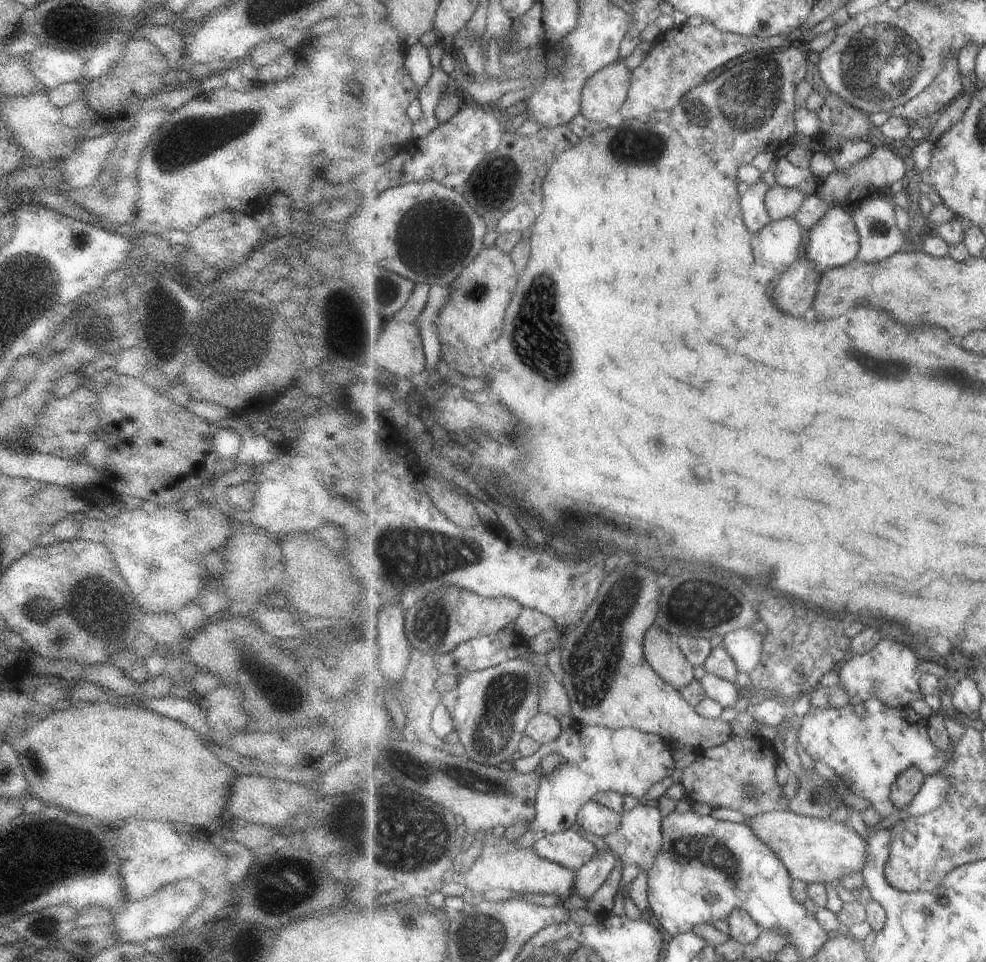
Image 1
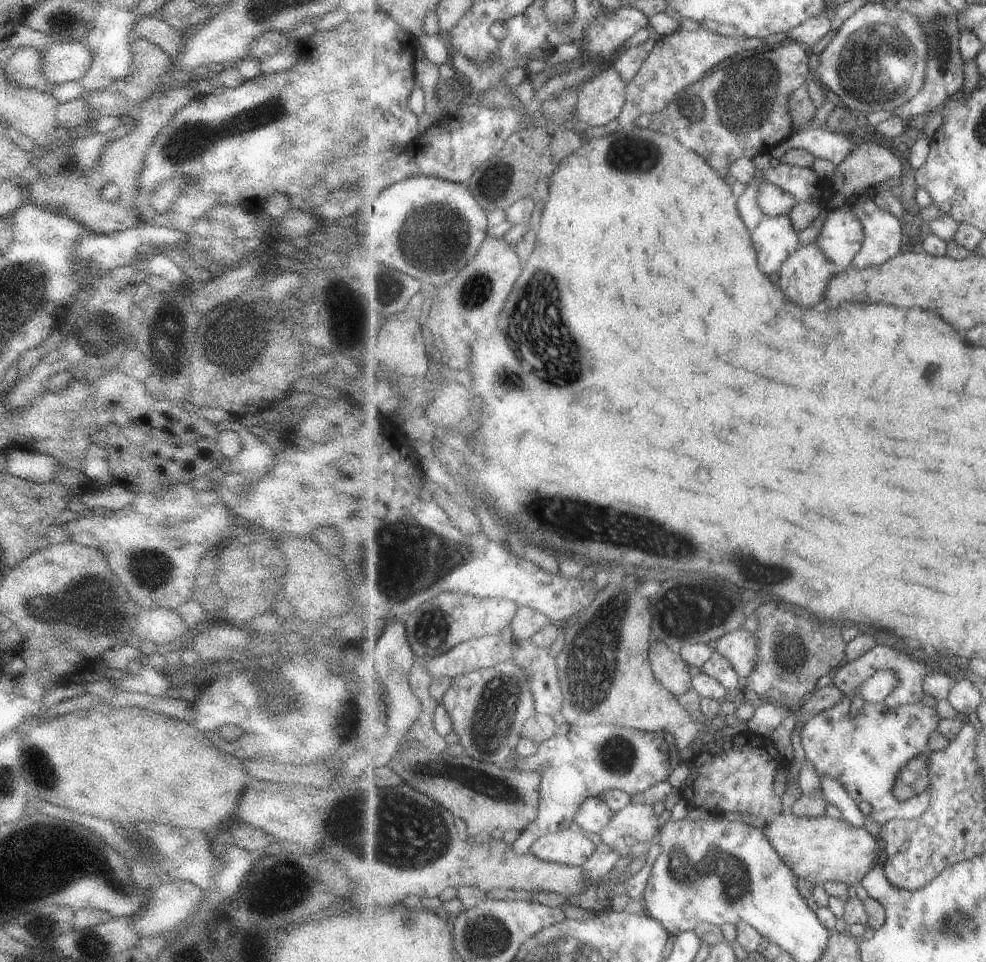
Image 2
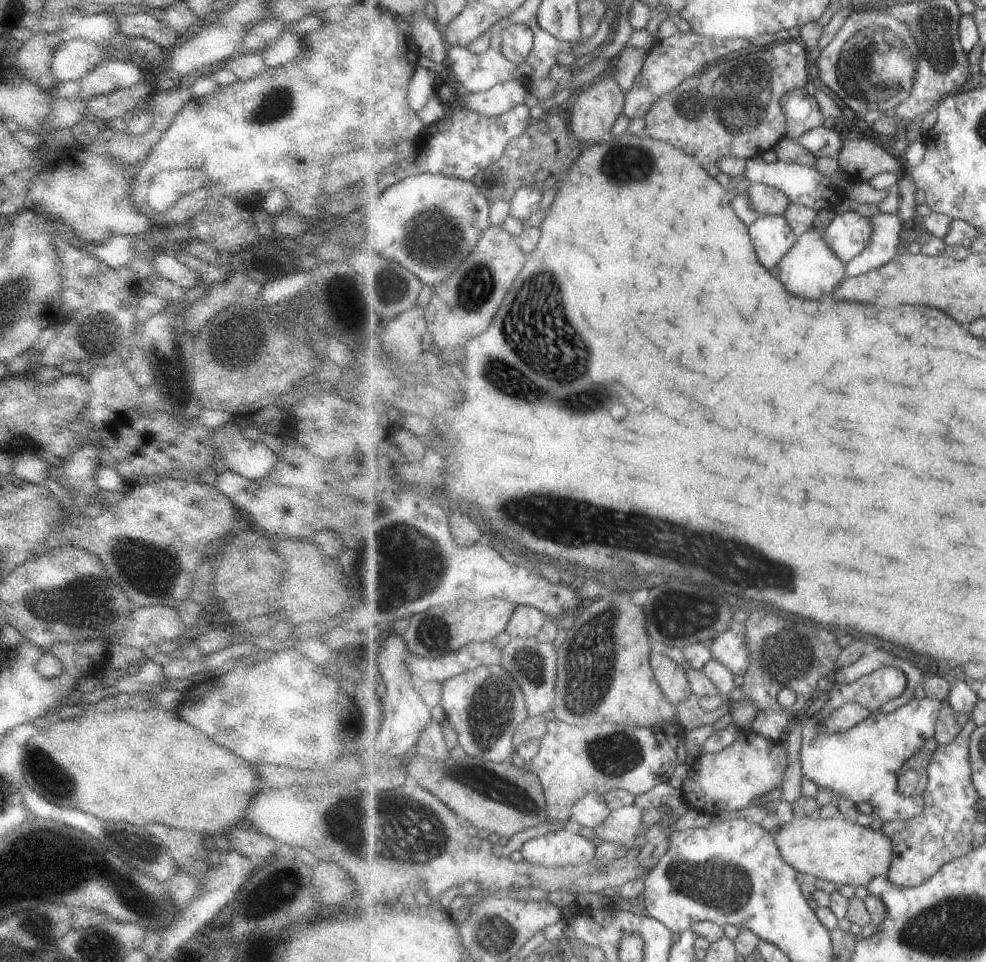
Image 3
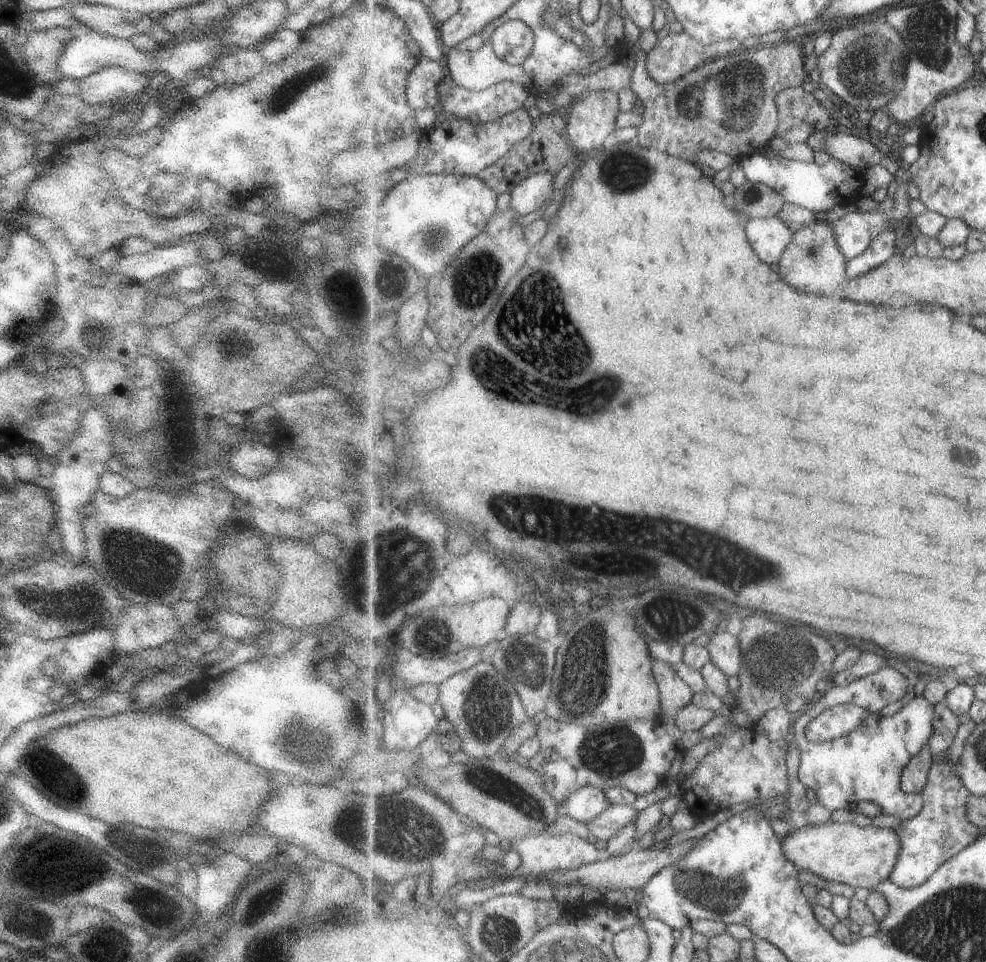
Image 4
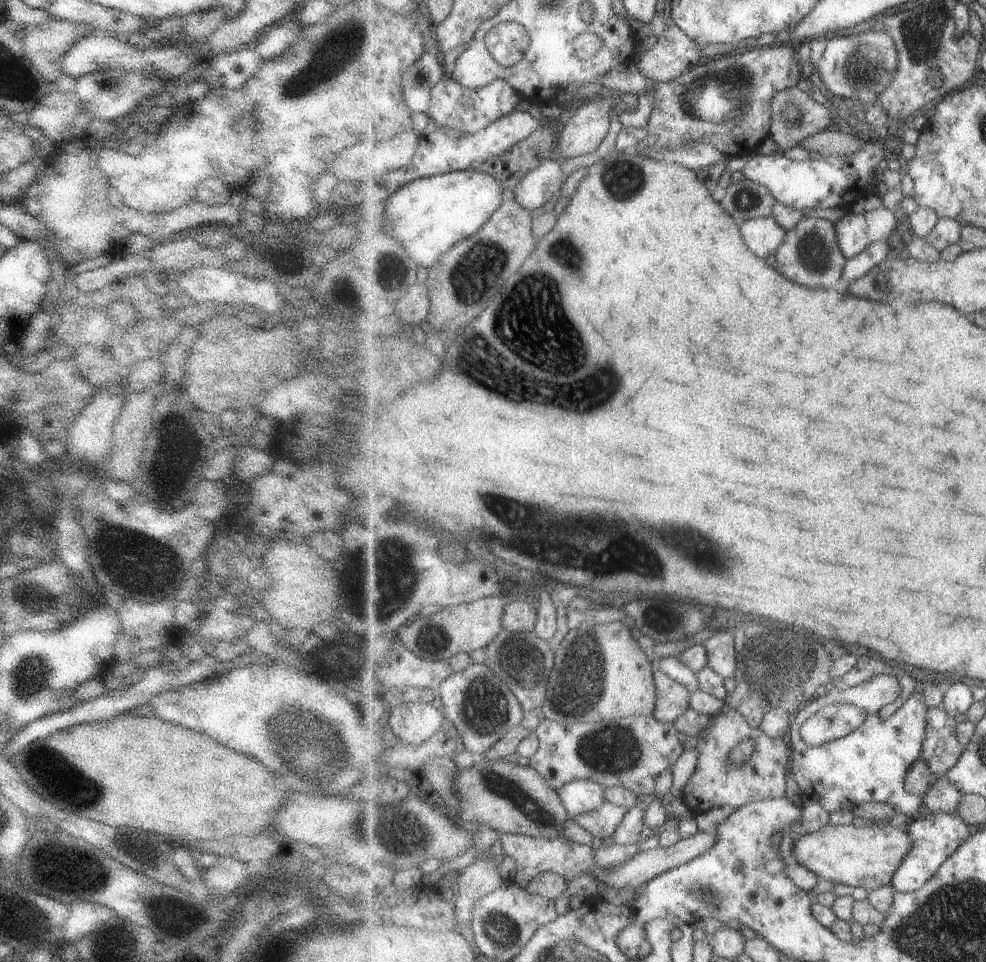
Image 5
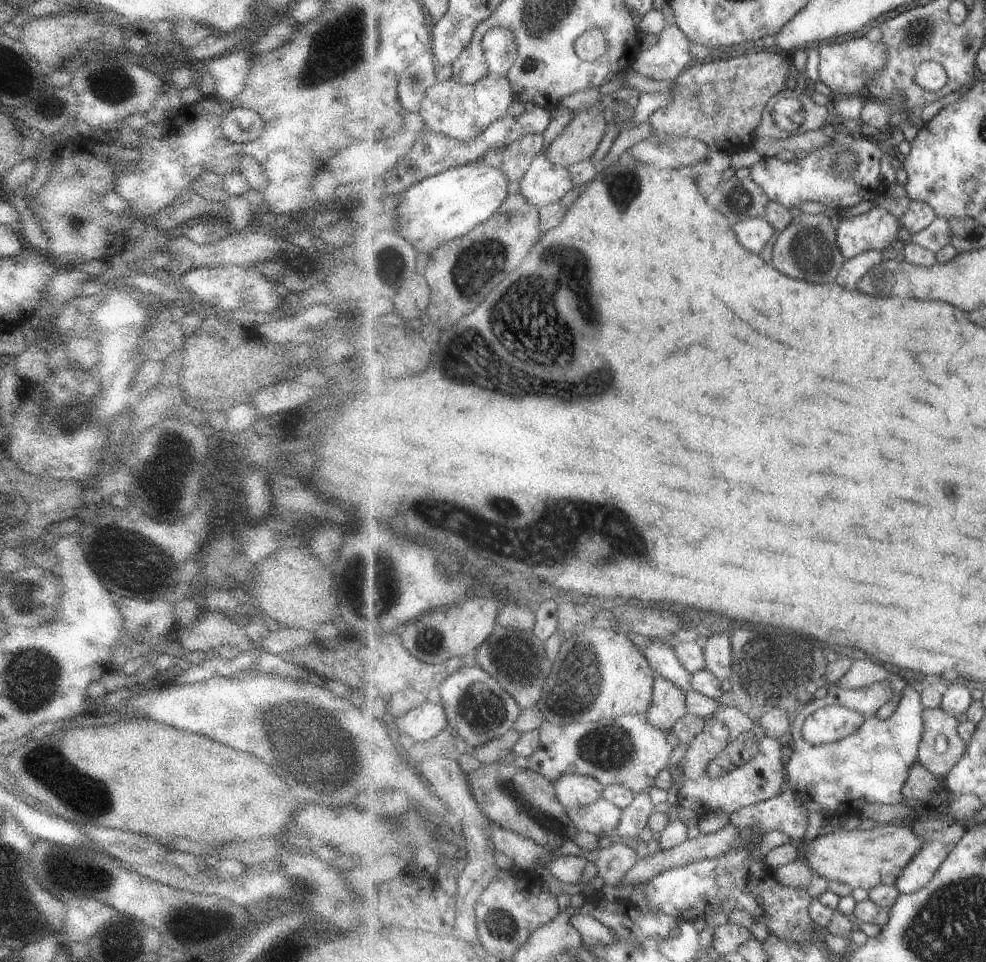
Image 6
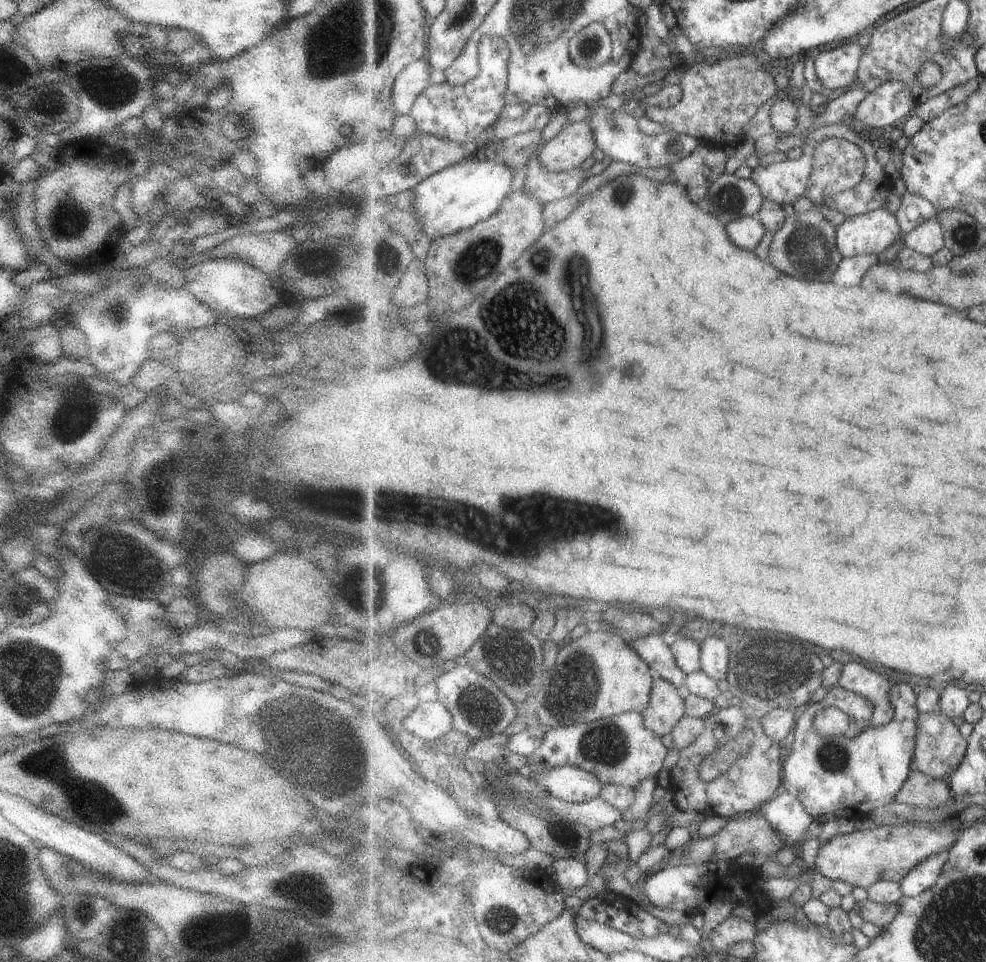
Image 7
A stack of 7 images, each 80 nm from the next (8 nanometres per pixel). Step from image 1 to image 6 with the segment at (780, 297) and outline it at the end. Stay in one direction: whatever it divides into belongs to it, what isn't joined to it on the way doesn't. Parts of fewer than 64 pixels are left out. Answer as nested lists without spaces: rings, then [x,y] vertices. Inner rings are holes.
[[[803,213],[796,216],[774,242],[773,266],[787,276],[801,278],[807,282],[833,282],[847,259],[839,248],[836,232],[836,222],[823,213]]]

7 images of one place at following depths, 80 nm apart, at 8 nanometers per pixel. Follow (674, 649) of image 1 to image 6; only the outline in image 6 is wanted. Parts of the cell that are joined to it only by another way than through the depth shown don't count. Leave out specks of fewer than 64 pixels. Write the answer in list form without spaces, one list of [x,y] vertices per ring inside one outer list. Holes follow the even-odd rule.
[[[657,677],[654,680],[654,704],[651,704],[646,713],[647,718],[657,728],[672,730],[688,714],[687,696],[678,685],[663,677]]]

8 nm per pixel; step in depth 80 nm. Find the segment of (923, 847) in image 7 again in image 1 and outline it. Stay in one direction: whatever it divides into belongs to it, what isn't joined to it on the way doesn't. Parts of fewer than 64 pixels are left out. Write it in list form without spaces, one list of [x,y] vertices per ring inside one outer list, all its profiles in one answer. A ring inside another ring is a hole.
[[[789,810],[761,812],[745,823],[766,842],[787,865],[793,880],[827,884],[855,871],[862,871],[866,859],[866,840],[857,831],[834,818],[806,817]]]

